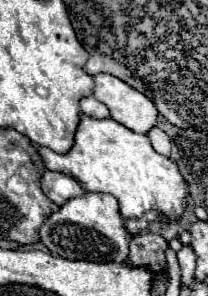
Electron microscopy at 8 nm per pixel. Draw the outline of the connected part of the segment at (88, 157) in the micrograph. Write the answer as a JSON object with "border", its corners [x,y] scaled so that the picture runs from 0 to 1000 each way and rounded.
{"border":[[[389,385],[380,426],[361,446],[361,486],[313,520],[274,520],[274,514],[207,500],[207,493],[168,493],[168,500],[178,500],[178,520],[197,520],[197,541],[216,547],[226,574],[264,574],[264,581],[293,581],[293,588],[361,601],[389,622],[389,635],[418,649],[543,655],[572,682],[572,709],[582,709],[591,736],[668,736],[726,703],[764,703],[764,716],[803,736],[861,736],[870,716],[889,709],[899,622],[889,622],[851,554],[832,541],[755,520],[697,453],[659,453],[659,446],[601,432],[591,419],[553,412],[543,399],[466,405],[466,399],[428,399],[418,385]]]}

